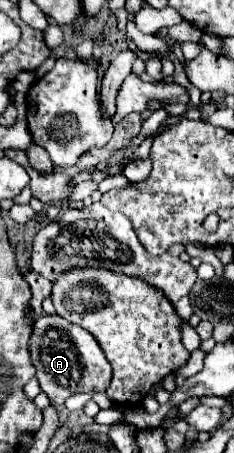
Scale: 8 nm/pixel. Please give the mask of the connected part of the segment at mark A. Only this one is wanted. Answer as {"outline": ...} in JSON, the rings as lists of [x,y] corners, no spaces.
{"outline":[[[45,314],[33,322],[29,352],[37,370],[39,386],[55,406],[61,406],[71,394],[103,392],[107,390],[107,384],[111,384],[113,370],[95,336],[59,314]]]}

